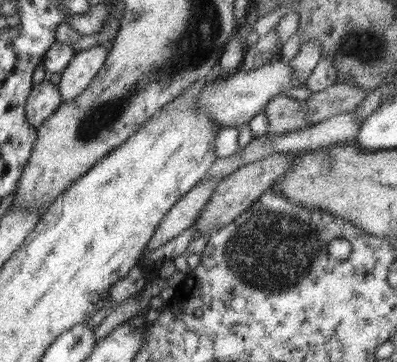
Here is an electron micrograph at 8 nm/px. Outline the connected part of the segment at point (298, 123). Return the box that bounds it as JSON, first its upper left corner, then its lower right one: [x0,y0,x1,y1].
[266,95,308,137]

